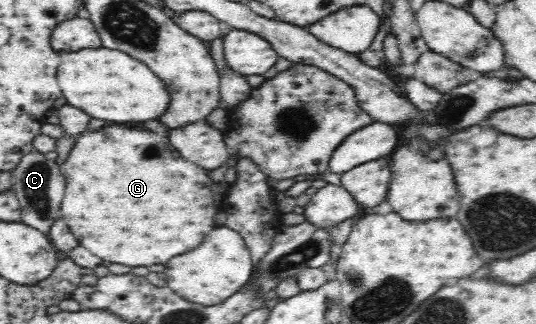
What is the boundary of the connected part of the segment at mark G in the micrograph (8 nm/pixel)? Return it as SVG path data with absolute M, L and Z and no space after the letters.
M120 125L104 127L82 135L60 171L66 181L66 195L60 203L60 217L70 227L82 247L106 263L128 267L162 265L168 259L196 249L202 239L216 227L212 185L204 185L204 173L180 157L178 151L156 151L156 143L166 143L168 137L126 129Z

